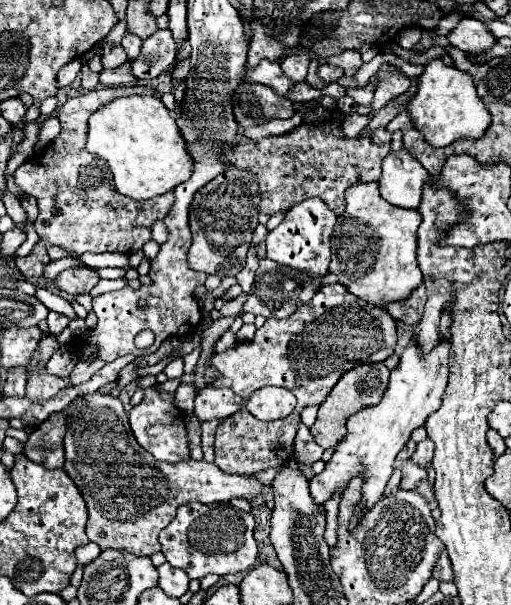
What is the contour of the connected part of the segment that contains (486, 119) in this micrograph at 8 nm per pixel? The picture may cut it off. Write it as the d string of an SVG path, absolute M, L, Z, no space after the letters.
M441 58L423 66L423 74L417 78L417 92L407 100L405 112L409 112L413 128L419 130L433 148L449 146L461 138L479 138L491 124L491 116L477 96L471 76L455 66L443 64Z

